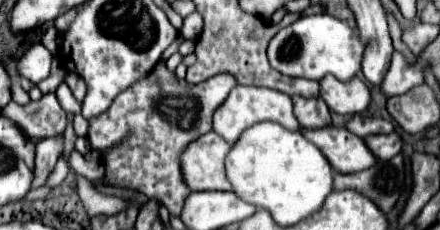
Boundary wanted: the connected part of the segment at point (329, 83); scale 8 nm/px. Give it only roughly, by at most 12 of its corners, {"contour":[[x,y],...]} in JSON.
{"contour":[[328,75],[320,97],[330,111],[354,115],[368,109],[372,97],[366,83],[348,83]]}

